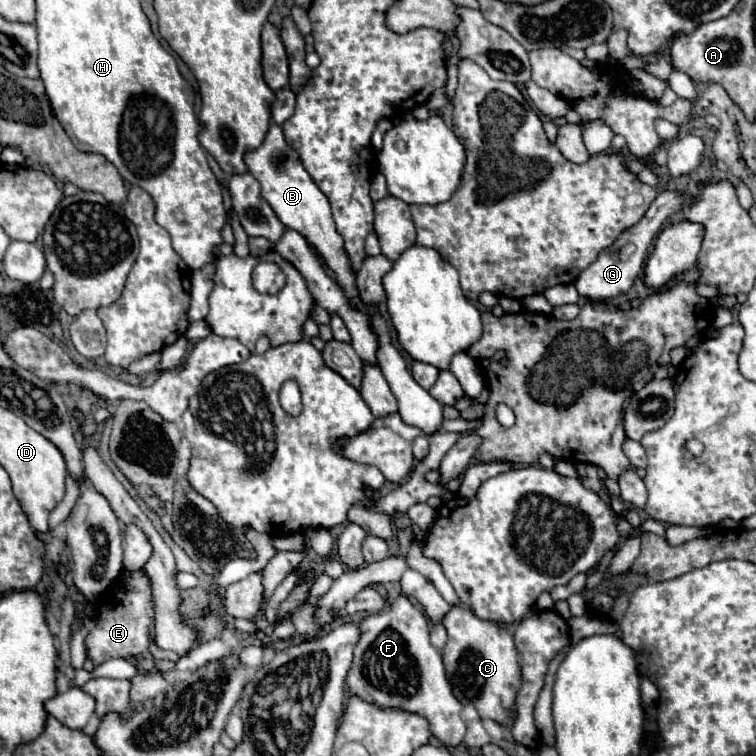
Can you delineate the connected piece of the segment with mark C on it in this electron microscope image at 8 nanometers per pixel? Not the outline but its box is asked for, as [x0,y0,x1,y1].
[442,605,520,725]

